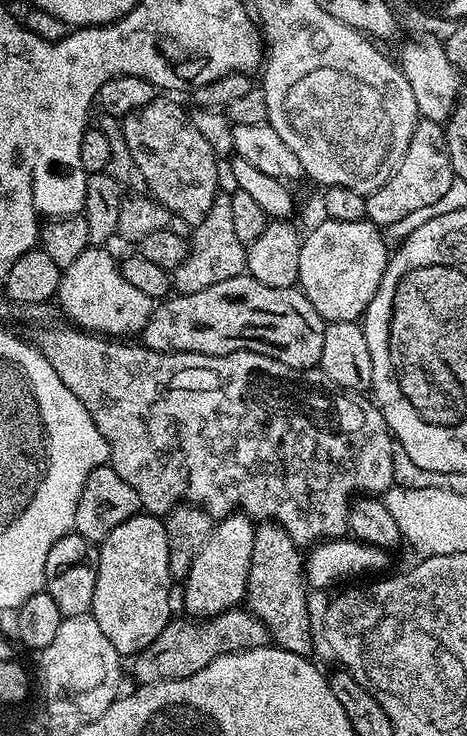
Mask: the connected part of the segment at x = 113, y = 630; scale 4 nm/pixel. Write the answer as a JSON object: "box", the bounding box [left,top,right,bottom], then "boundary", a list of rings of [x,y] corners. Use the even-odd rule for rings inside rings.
{"box":[91,514,173,658],"boundary":[[[151,514],[131,516],[122,526],[114,526],[99,545],[98,570],[94,582],[91,616],[110,638],[110,646],[121,657],[132,658],[146,650],[173,619],[170,550],[163,519]]]}

